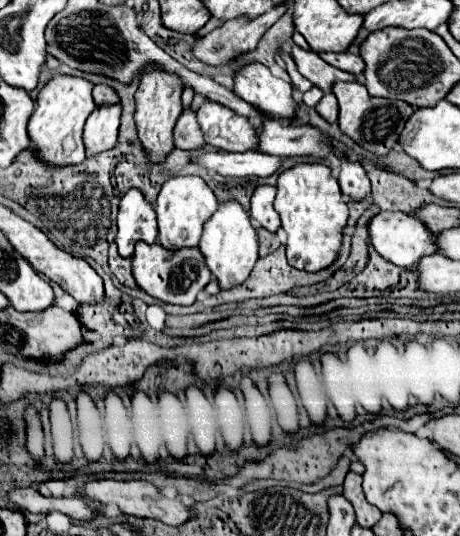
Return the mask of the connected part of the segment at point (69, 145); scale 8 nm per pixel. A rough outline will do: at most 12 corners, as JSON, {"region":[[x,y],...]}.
{"region":[[53,76],[29,120],[49,164],[85,158],[93,82]]}

